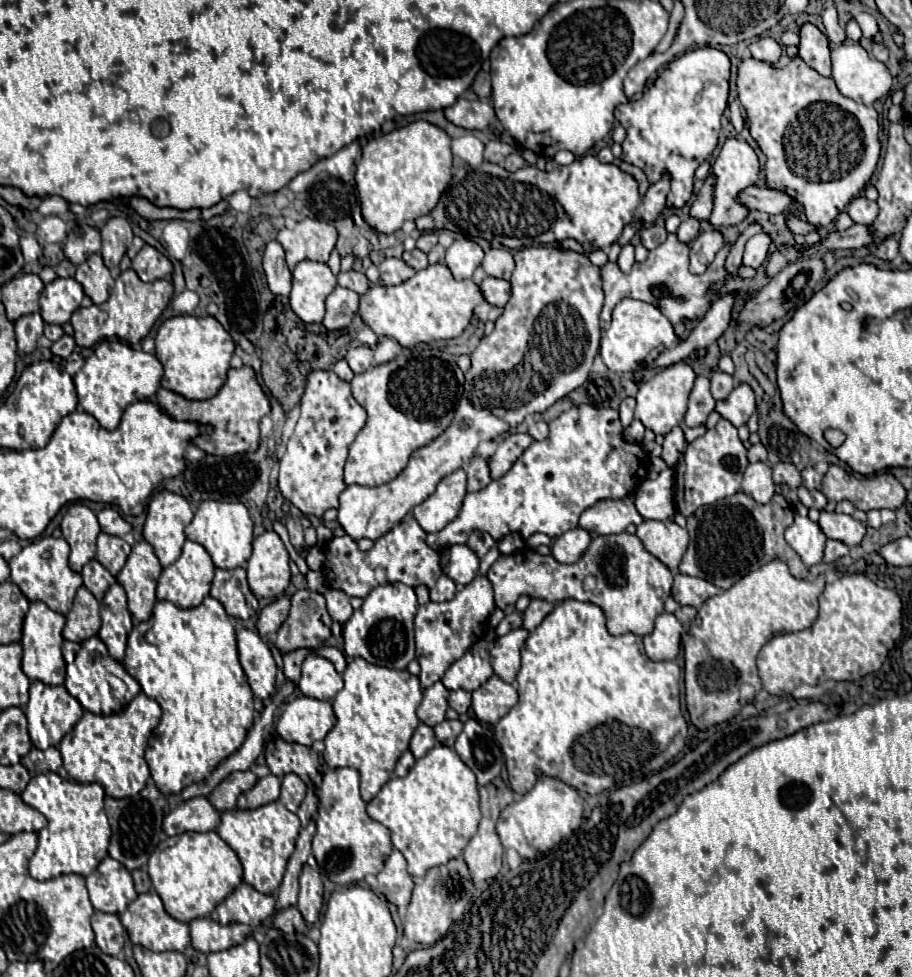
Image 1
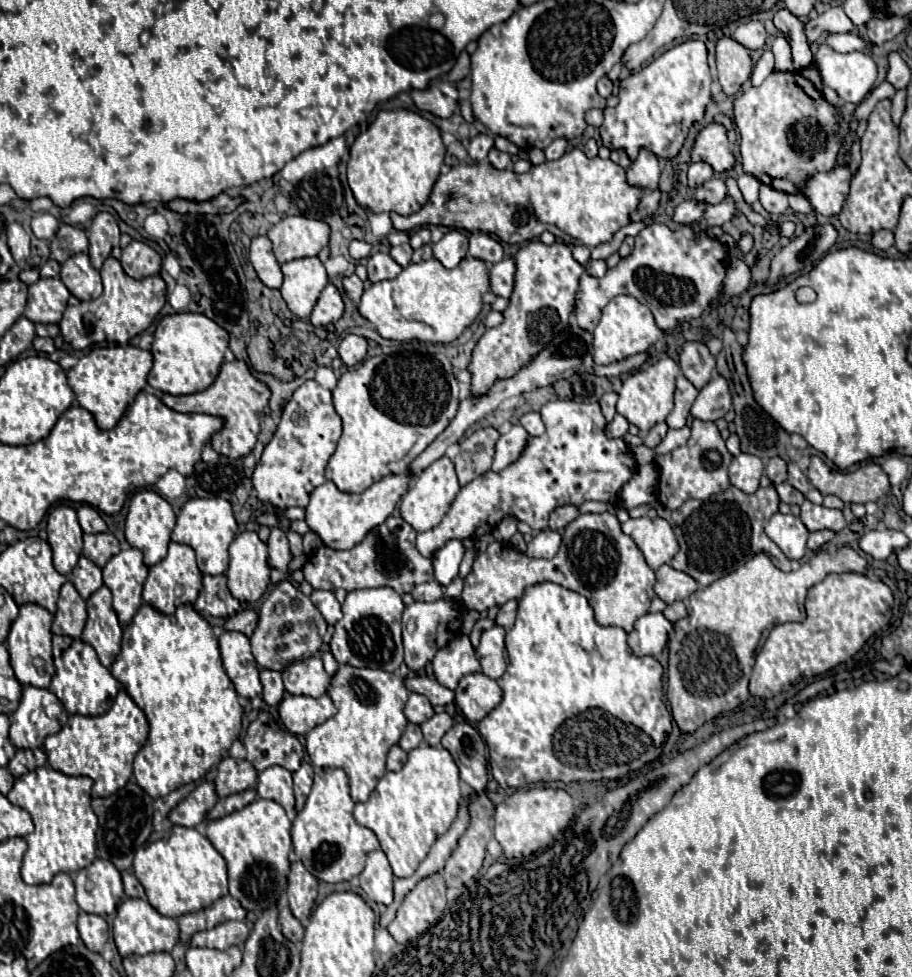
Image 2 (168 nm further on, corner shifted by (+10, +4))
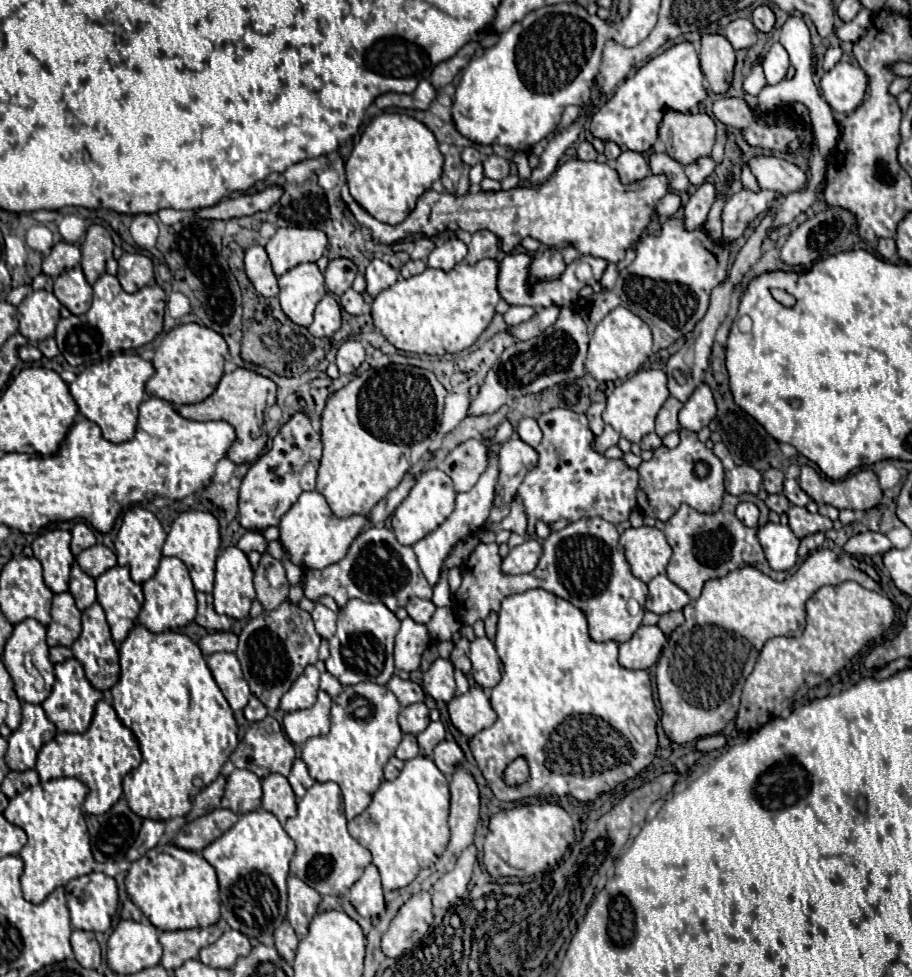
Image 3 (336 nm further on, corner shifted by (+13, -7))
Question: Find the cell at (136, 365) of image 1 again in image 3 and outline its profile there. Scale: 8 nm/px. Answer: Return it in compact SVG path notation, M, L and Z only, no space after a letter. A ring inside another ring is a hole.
M118 352L108 359L84 368L78 378L70 384L70 394L74 396L82 416L96 422L102 434L110 442L126 442L136 434L138 406L144 400L144 386L154 374L152 362L140 358L133 352Z

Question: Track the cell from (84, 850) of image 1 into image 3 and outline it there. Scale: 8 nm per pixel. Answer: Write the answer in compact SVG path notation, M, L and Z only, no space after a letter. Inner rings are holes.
M56 778L26 788L16 798L12 798L4 810L4 818L20 826L28 836L26 846L20 850L20 858L24 860L20 882L28 902L40 904L56 886L64 886L68 880L94 872L96 862L90 852L88 828L82 816L86 794L88 788L80 780Z

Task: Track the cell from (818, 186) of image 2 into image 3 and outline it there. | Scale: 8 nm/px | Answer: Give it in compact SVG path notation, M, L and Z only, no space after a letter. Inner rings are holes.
M754 156L748 160L748 168L756 176L760 188L784 192L784 196L806 186L806 174L794 164L776 156Z

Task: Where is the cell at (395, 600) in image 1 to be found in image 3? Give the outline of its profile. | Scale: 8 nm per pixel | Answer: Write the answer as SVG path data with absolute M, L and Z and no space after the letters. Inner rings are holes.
M350 600L338 612L338 630L328 640L330 658L326 660L326 670L340 684L358 684L358 682L376 682L386 684L394 674L394 636L400 628L400 620L384 608L384 604L372 604L364 600Z

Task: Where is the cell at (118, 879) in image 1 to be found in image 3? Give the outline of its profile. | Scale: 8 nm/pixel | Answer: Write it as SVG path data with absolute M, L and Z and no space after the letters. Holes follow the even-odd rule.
M102 872L74 878L66 886L66 902L74 928L106 932L119 908L116 882Z

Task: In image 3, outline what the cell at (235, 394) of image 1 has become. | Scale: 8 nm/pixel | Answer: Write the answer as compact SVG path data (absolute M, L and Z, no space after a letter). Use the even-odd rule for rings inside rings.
M238 368L230 374L224 374L216 392L206 400L190 406L180 406L178 412L190 420L226 420L236 428L236 442L228 450L228 458L236 464L252 464L266 446L266 430L264 430L264 410L276 402L276 384L260 376L254 370Z

